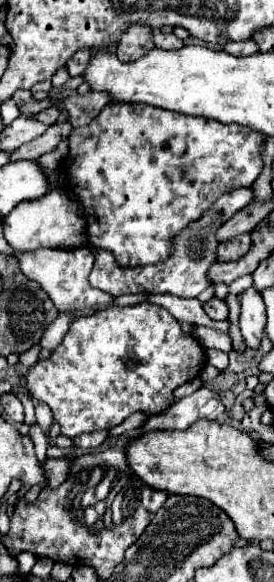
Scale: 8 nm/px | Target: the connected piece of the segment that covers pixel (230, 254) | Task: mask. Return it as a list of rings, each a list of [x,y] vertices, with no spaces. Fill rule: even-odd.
[[[240,234],[236,238],[224,240],[218,244],[218,260],[234,262],[234,260],[242,258],[242,254],[246,254],[248,248],[250,248],[250,234]]]

